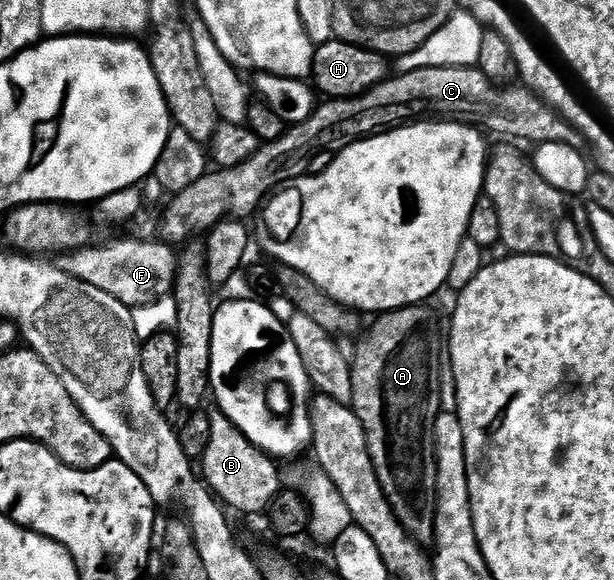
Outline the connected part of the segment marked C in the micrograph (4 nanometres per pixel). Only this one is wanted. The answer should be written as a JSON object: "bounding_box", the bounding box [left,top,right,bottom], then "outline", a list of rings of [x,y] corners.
{"bounding_box":[162,66,564,242],"outline":[[[436,66],[435,68],[420,68],[410,73],[398,74],[384,80],[375,88],[362,93],[361,96],[348,96],[345,98],[330,98],[319,103],[314,109],[314,115],[308,117],[304,122],[291,124],[285,129],[282,136],[270,143],[263,143],[258,152],[252,154],[242,165],[223,168],[221,170],[207,171],[205,176],[192,183],[183,192],[177,193],[162,220],[162,232],[167,241],[182,240],[190,242],[195,238],[216,227],[222,220],[231,216],[234,218],[247,218],[259,211],[260,205],[275,190],[287,185],[299,176],[307,175],[309,160],[316,152],[339,150],[355,144],[357,140],[366,140],[370,136],[377,136],[379,132],[385,132],[391,128],[397,128],[409,124],[415,118],[453,118],[458,122],[471,122],[475,120],[478,124],[487,124],[494,132],[507,132],[515,141],[522,140],[527,136],[533,142],[549,142],[561,137],[564,130],[559,119],[541,104],[529,91],[510,92],[506,96],[506,112],[502,109],[501,91],[496,90],[489,78],[482,73],[481,68],[475,66],[465,68],[464,66]]]}

